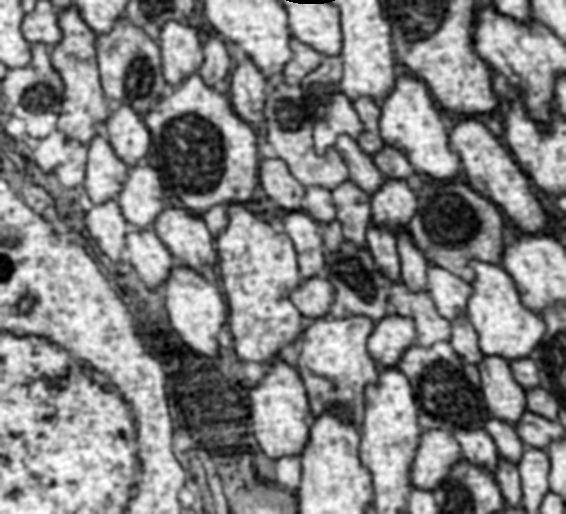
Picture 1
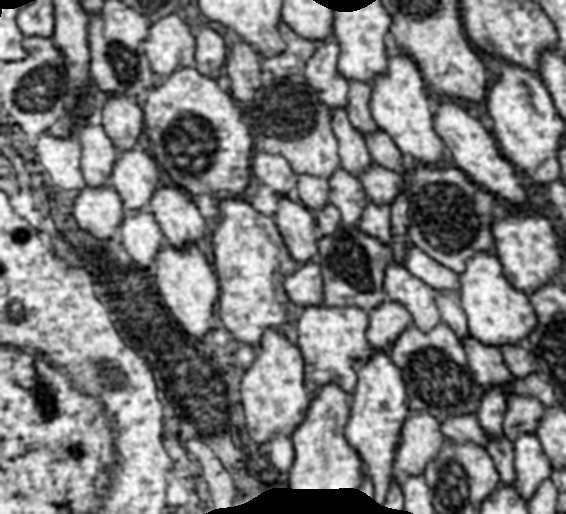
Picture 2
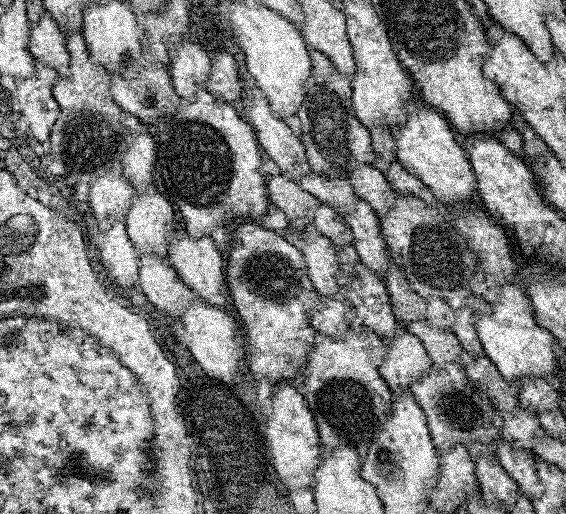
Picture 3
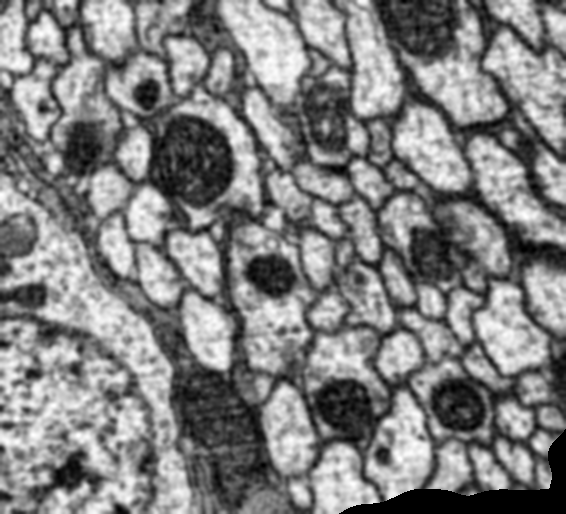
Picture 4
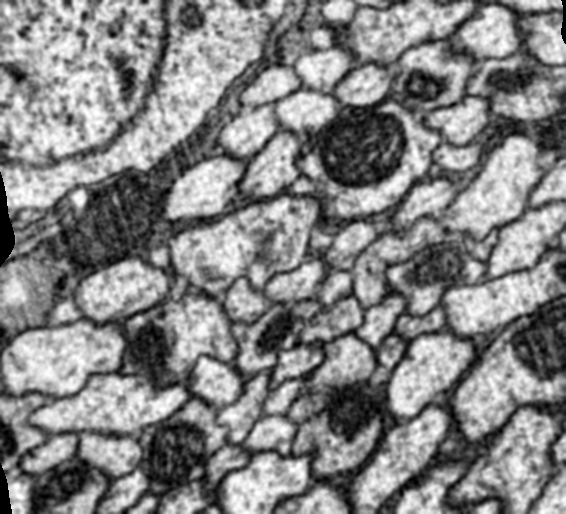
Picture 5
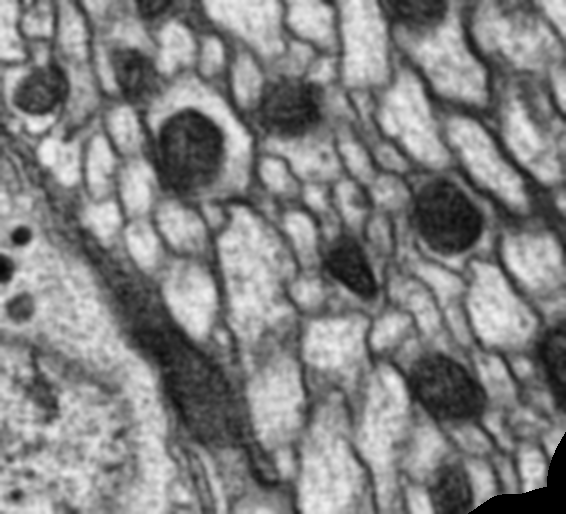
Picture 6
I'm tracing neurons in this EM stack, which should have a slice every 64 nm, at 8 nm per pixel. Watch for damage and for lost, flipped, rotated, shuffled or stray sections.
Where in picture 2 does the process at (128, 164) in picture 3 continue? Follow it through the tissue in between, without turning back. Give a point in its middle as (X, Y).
(122, 119)

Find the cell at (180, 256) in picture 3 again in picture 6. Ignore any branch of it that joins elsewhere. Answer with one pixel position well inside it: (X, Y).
(184, 230)

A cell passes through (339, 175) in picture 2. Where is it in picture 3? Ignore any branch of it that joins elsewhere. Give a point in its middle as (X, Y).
(370, 245)

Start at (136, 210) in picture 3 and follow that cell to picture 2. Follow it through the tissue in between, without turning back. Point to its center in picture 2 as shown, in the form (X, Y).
(134, 175)

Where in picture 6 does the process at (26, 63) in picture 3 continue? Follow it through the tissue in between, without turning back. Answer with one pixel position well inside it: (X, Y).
(1, 23)

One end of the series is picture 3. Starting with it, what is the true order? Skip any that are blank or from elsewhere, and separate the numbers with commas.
3, 4, 5, 1, 6, 2

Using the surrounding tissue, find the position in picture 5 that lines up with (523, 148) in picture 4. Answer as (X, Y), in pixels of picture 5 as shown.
(437, 471)

